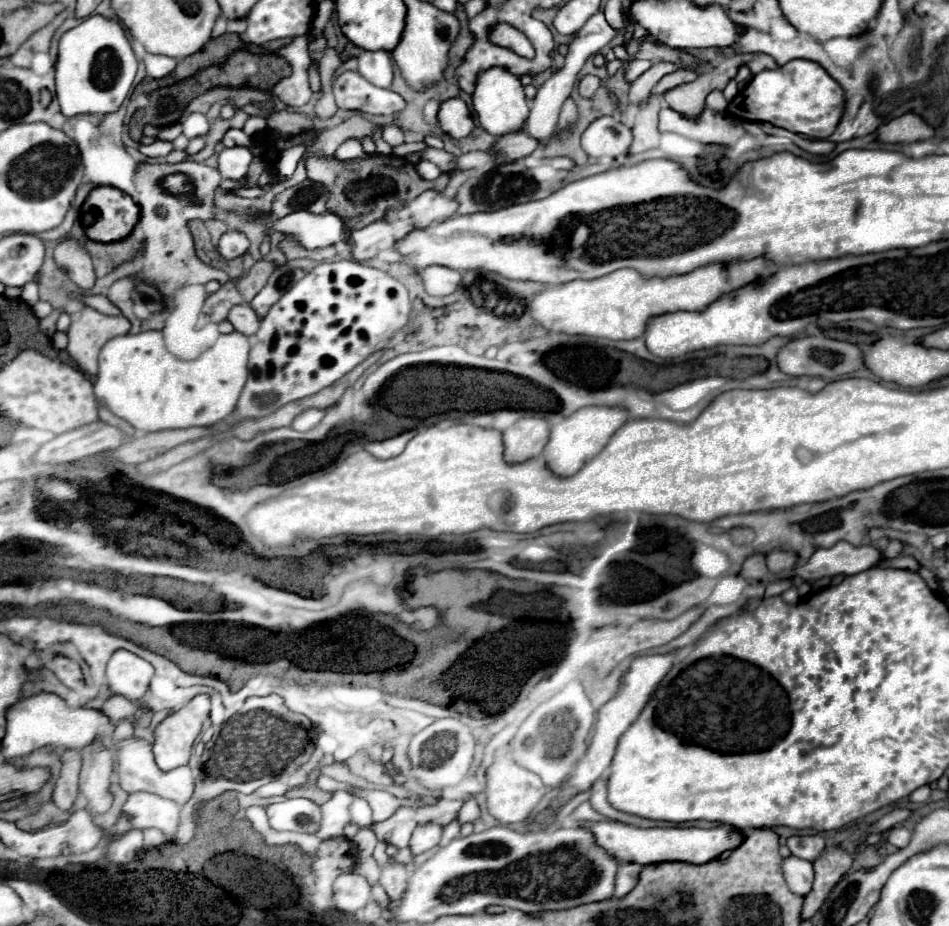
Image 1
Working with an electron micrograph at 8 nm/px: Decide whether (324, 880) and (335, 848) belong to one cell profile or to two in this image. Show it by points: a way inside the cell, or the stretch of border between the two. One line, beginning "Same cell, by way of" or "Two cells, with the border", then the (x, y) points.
Same cell, by way of (331, 864)

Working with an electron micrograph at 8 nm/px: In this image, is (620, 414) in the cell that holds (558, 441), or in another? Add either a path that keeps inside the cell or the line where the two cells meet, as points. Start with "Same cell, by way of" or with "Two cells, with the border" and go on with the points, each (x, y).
Same cell, by way of (588, 419)

